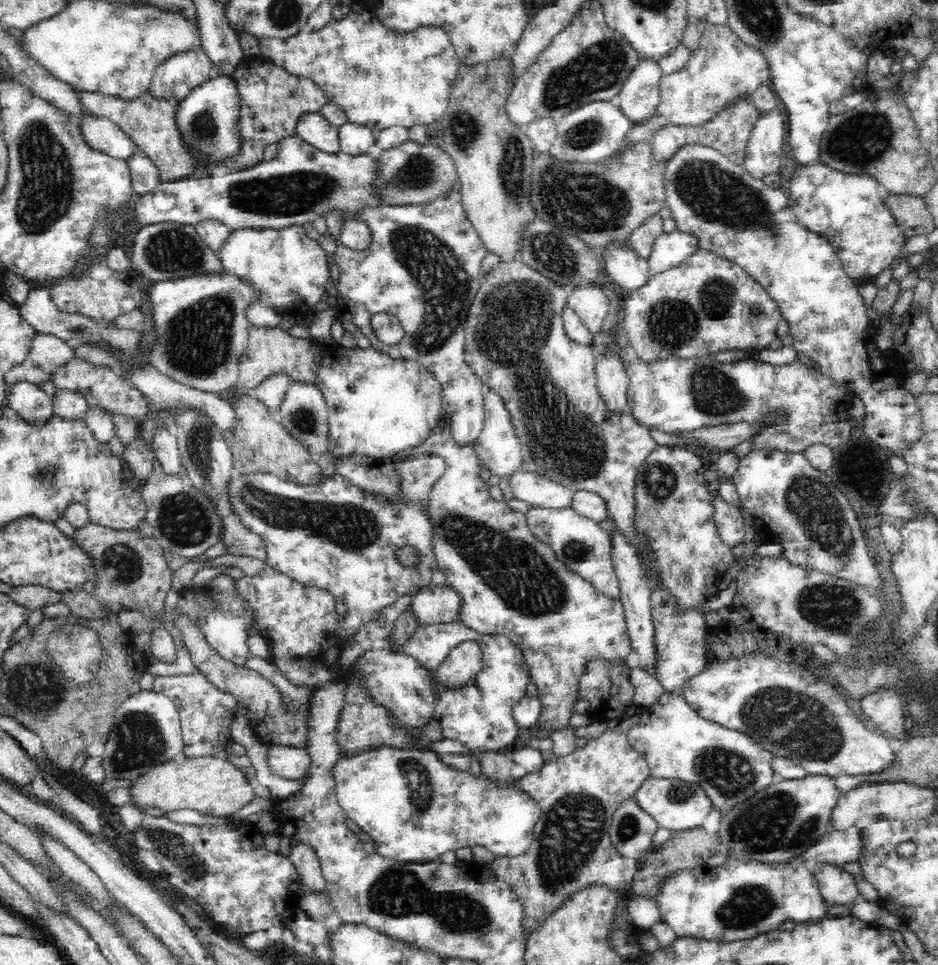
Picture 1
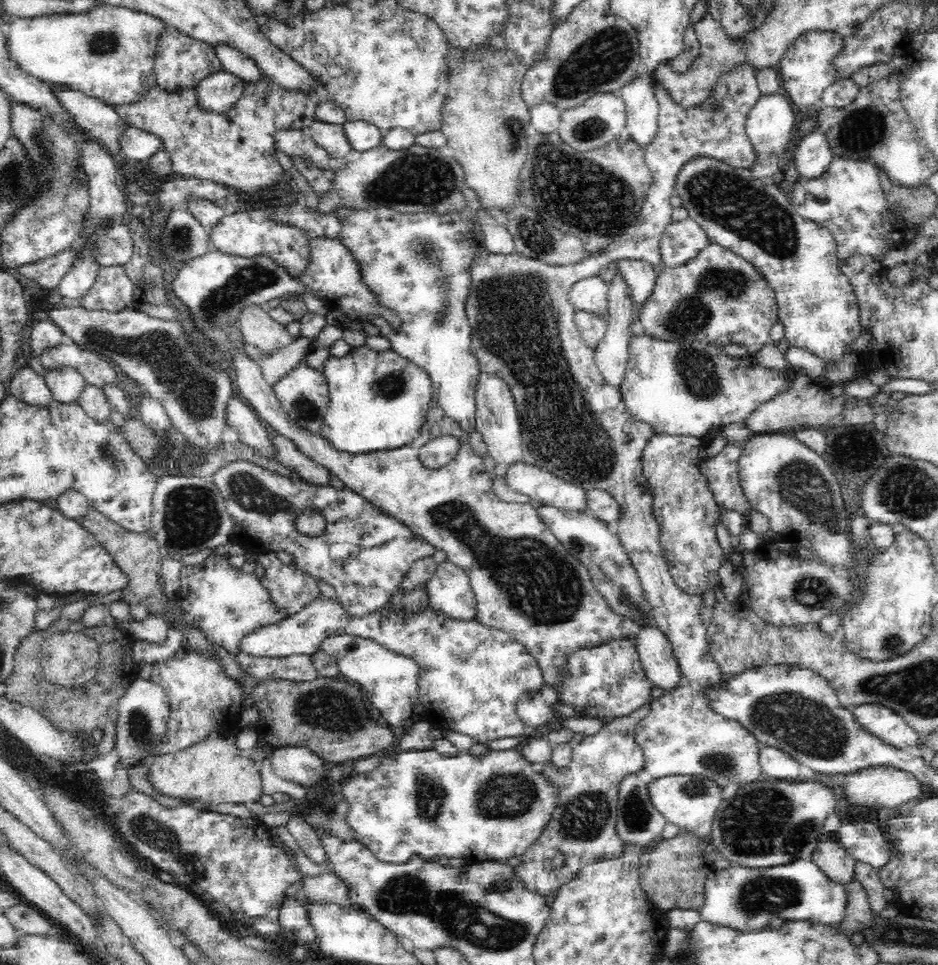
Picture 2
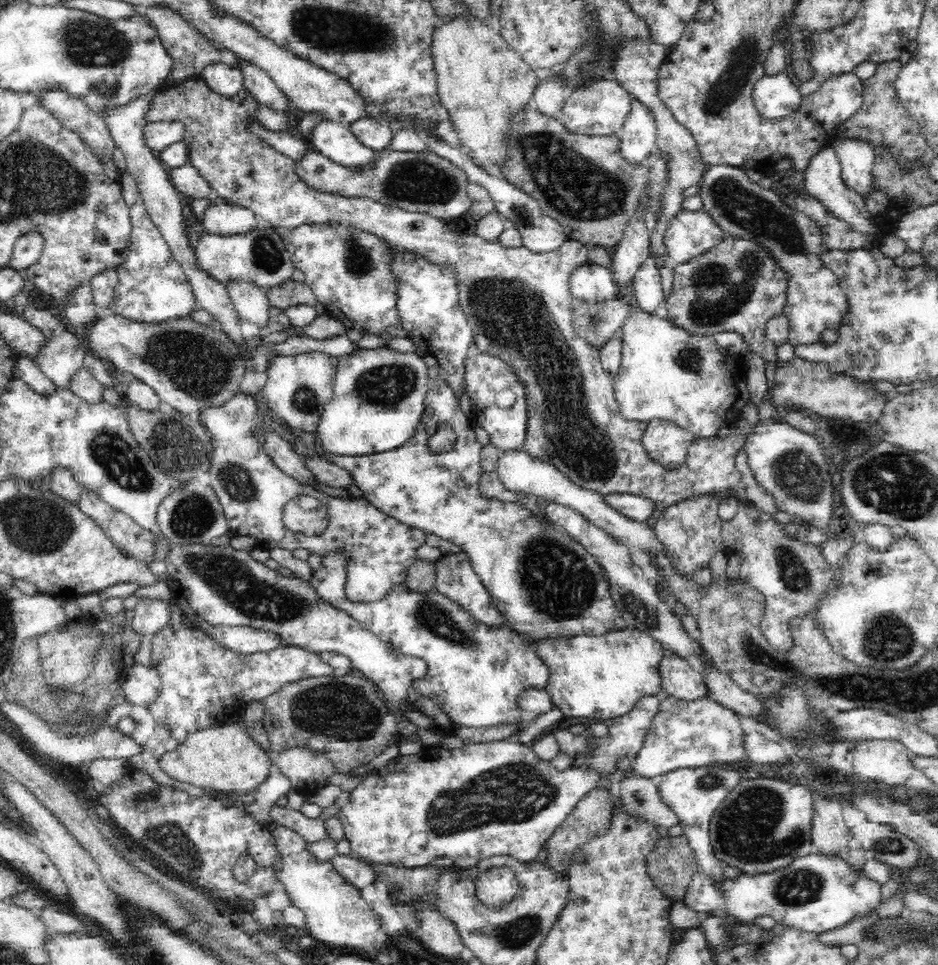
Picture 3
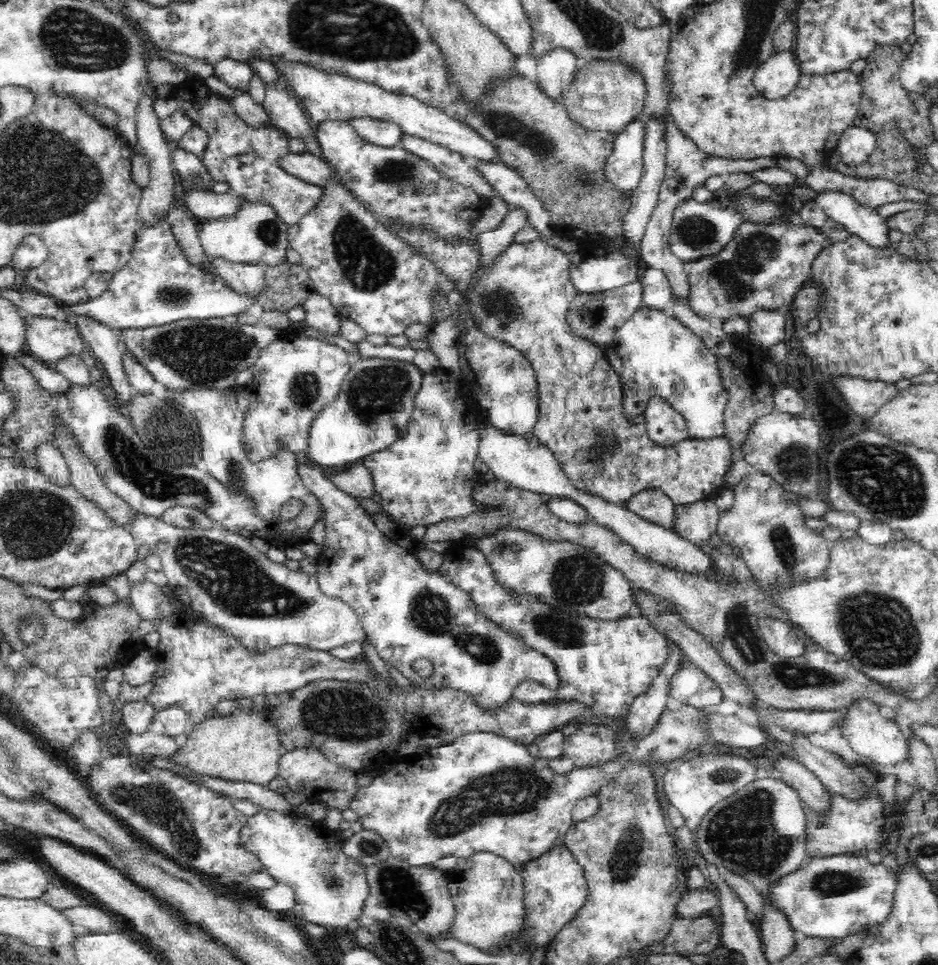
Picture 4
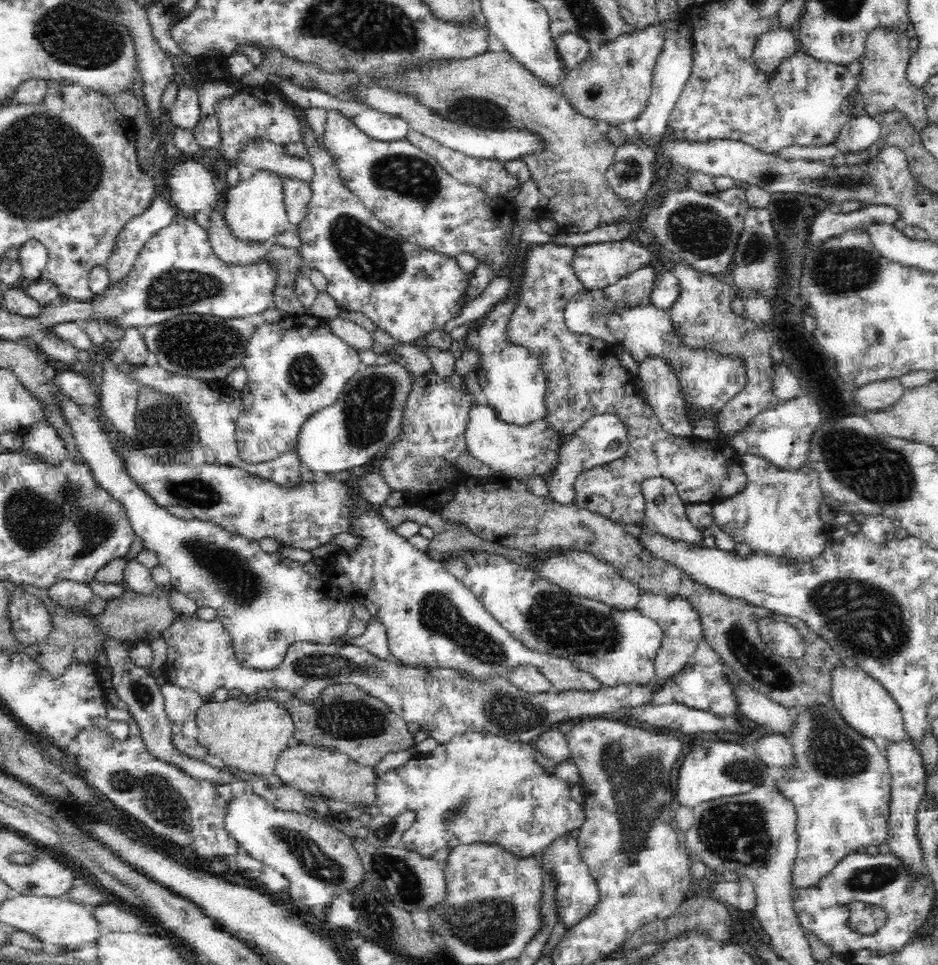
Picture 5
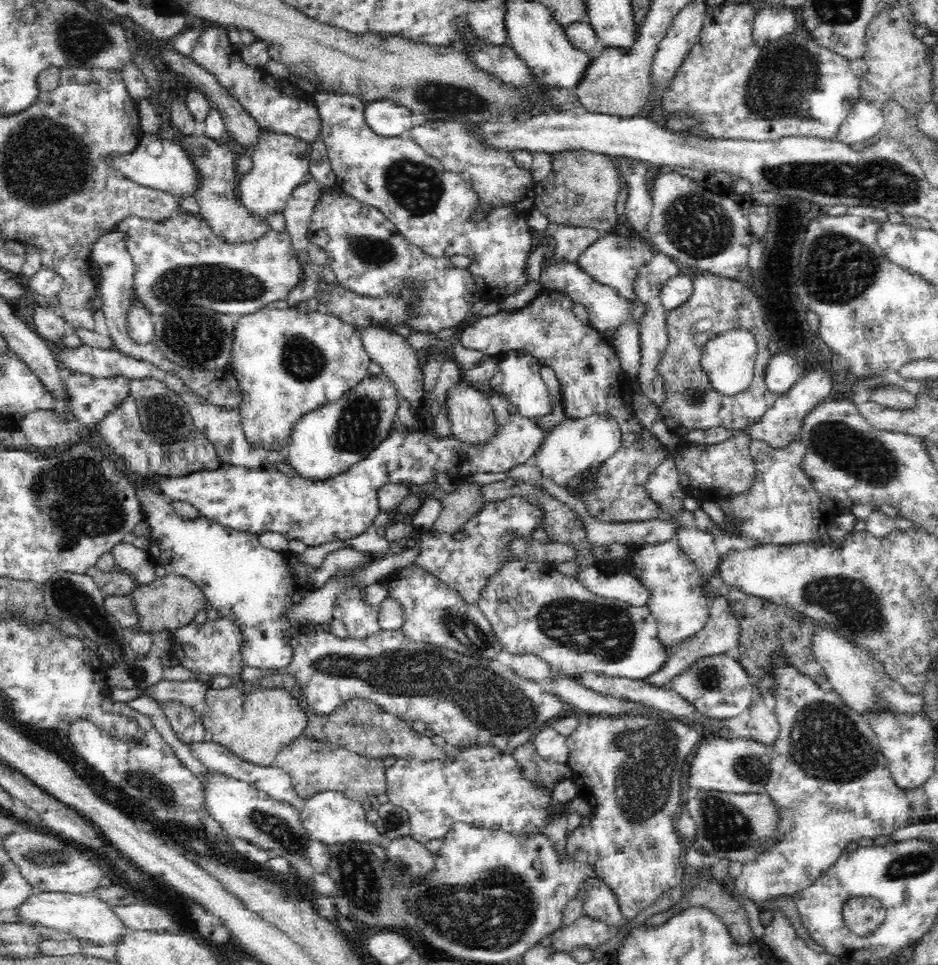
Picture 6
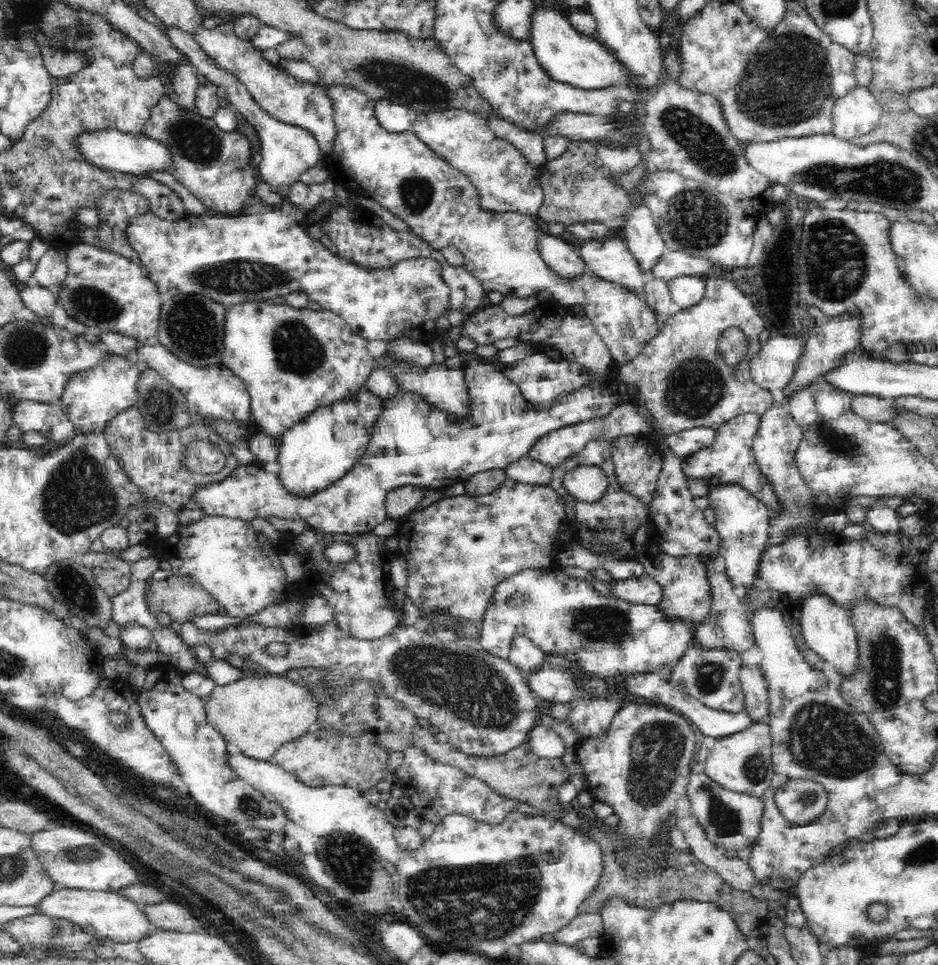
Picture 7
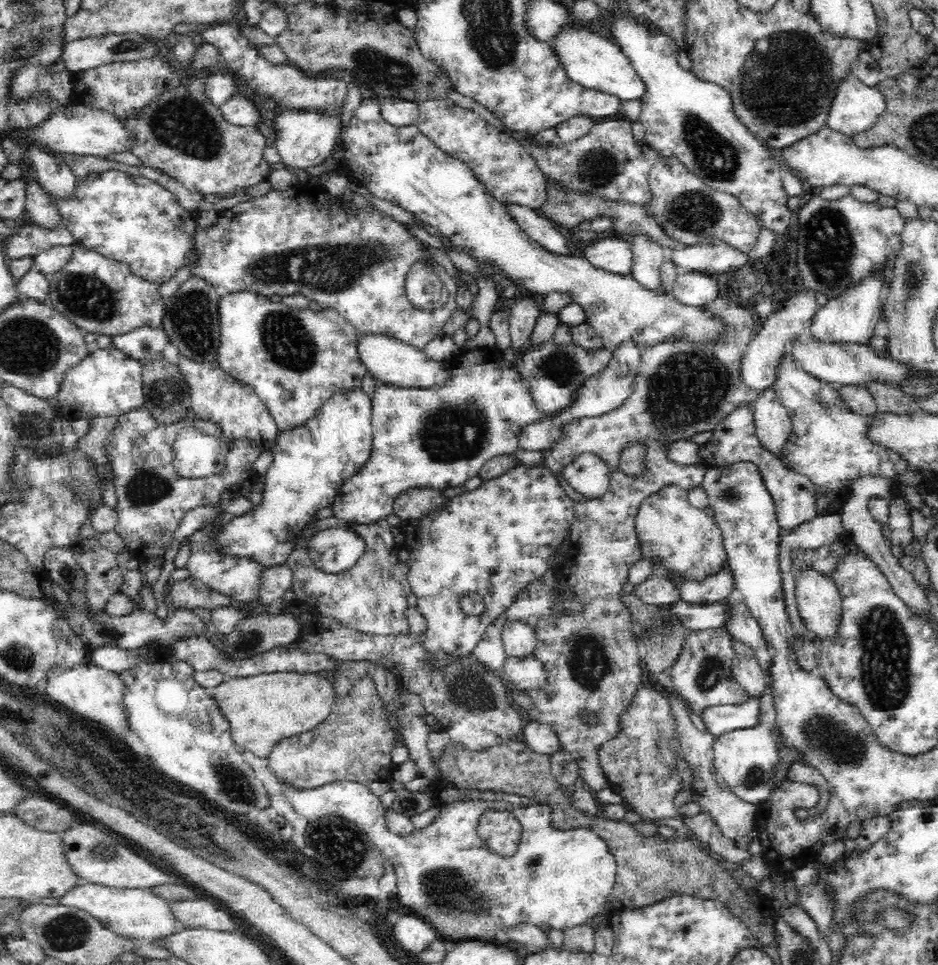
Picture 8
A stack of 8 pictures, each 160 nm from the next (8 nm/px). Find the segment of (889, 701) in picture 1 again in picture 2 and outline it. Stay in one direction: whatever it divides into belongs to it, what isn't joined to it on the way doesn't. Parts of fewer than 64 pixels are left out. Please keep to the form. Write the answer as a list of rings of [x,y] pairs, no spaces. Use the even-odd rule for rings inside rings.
[[[882,704],[858,706],[854,708],[853,716],[865,732],[900,750],[908,746],[919,746],[922,742],[902,716]]]

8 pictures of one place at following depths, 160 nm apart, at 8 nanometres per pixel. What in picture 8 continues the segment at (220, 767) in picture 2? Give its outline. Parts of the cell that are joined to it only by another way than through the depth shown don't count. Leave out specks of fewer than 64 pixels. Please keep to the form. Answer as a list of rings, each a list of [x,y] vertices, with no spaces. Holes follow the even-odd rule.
[[[324,671],[228,677],[214,687],[213,698],[220,703],[230,721],[234,743],[259,757],[267,757],[272,746],[280,740],[324,724],[340,702],[334,681]]]

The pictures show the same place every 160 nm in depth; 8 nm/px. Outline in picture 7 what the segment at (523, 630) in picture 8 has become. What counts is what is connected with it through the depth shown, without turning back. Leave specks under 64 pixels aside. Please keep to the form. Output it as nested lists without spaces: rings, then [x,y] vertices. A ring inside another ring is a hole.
[[[518,634],[512,638],[508,660],[526,677],[544,664],[546,655],[527,636]]]

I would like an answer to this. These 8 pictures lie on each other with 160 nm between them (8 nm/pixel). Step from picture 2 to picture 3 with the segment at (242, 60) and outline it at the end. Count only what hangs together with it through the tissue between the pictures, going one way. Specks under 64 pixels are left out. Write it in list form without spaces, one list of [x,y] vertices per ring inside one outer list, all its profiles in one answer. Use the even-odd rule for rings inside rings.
[[[238,61],[237,67],[244,75],[243,86],[256,97],[260,104],[266,105],[272,110],[280,112],[280,114],[288,114],[285,109],[287,105],[290,106],[290,100],[275,85],[275,82],[268,76],[267,72],[248,61]]]

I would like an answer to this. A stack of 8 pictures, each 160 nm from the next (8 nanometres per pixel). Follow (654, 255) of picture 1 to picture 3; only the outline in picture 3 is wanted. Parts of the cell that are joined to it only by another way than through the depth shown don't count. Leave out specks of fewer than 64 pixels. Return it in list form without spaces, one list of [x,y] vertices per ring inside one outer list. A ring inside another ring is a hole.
[[[703,209],[697,211],[681,210],[677,216],[672,218],[671,223],[668,224],[668,230],[664,232],[664,247],[666,247],[669,262],[676,266],[708,252],[723,242],[725,238],[724,230],[720,229],[720,225],[716,225],[716,221],[712,220],[710,213],[704,212]]]

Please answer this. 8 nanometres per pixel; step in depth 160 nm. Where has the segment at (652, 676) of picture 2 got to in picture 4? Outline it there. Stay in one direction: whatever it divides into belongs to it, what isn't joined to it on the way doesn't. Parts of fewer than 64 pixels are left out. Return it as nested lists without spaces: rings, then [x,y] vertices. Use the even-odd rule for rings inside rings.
[[[686,658],[670,679],[669,696],[678,699],[684,705],[703,710],[720,704],[723,692],[715,680]]]

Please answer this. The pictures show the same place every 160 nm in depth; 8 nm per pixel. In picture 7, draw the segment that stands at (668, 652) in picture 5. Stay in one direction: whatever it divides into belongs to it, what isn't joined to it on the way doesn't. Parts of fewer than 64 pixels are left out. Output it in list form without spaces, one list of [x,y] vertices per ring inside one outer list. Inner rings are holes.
[[[649,542],[636,556],[635,561],[644,567],[644,572],[663,588],[663,598],[655,605],[660,612],[667,613],[671,620],[704,622],[708,616],[712,597],[710,577],[703,561],[696,556],[670,556],[658,550],[657,554],[648,552]]]

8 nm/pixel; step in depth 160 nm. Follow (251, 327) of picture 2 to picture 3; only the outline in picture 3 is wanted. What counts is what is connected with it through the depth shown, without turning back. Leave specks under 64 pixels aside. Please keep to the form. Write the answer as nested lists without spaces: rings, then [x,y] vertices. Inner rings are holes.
[[[246,281],[229,283],[226,288],[229,299],[242,322],[252,322],[258,326],[260,335],[267,334],[268,332],[264,328],[266,328],[268,320],[272,319],[268,312],[271,304],[267,298],[267,291]]]

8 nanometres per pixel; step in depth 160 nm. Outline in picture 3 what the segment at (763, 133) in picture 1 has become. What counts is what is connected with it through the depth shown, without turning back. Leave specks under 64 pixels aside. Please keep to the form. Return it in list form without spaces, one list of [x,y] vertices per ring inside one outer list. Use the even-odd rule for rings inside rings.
[[[785,69],[772,76],[764,75],[754,84],[753,103],[759,109],[759,115],[770,120],[782,120],[797,108],[801,100],[799,87]]]

